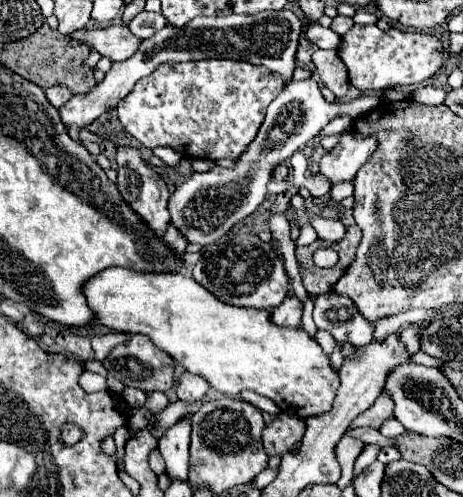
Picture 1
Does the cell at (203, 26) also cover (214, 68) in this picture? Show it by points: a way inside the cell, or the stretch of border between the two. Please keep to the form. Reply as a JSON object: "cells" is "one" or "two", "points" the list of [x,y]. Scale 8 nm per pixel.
{"cells":"two","points":[[136,84],[140,79],[151,75],[164,63],[224,58],[247,61],[252,65],[264,66],[272,73],[281,75],[284,78],[285,86]]}

